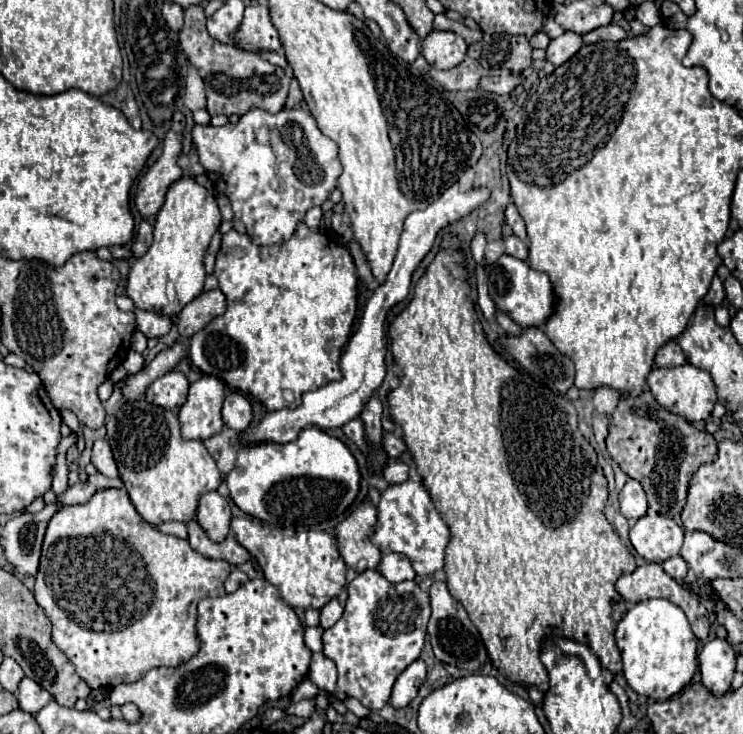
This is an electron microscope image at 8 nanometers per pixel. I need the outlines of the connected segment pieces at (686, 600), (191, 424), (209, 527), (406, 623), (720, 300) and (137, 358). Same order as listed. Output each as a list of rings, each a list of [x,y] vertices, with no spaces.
[[[644,564],[644,566],[638,566],[632,574],[626,574],[626,576],[620,576],[618,582],[616,582],[616,590],[620,592],[620,596],[630,602],[630,604],[638,604],[642,600],[650,600],[650,598],[664,598],[664,600],[670,600],[674,602],[676,606],[680,606],[692,626],[692,632],[698,640],[704,640],[708,638],[708,630],[710,630],[710,622],[708,622],[708,616],[706,616],[706,608],[699,602],[698,596],[690,589],[685,588],[681,584],[678,584],[674,578],[670,578],[660,564]]]
[[[202,376],[198,382],[190,384],[188,400],[178,414],[182,424],[182,438],[206,440],[224,428],[222,422],[222,402],[226,396],[226,386],[220,378]]]
[[[206,492],[198,500],[196,520],[210,540],[220,542],[230,532],[230,506],[218,492]]]
[[[376,570],[360,572],[348,584],[342,618],[322,636],[324,654],[338,668],[338,692],[356,698],[370,710],[382,710],[398,674],[420,658],[428,620],[430,598],[416,582],[392,584]]]
[[[714,276],[712,286],[710,286],[708,294],[704,296],[704,304],[710,304],[710,306],[720,306],[720,304],[724,304],[724,298],[726,298],[726,294],[724,294],[722,280],[720,280],[718,276]]]
[[[130,350],[128,358],[124,360],[122,366],[128,370],[128,374],[138,374],[144,368],[144,358],[136,350]]]

